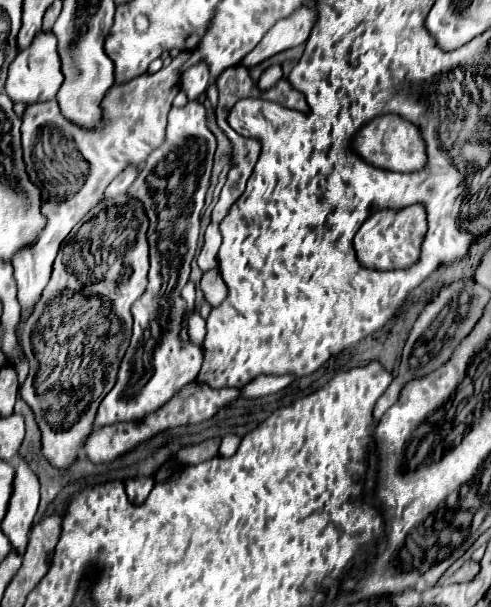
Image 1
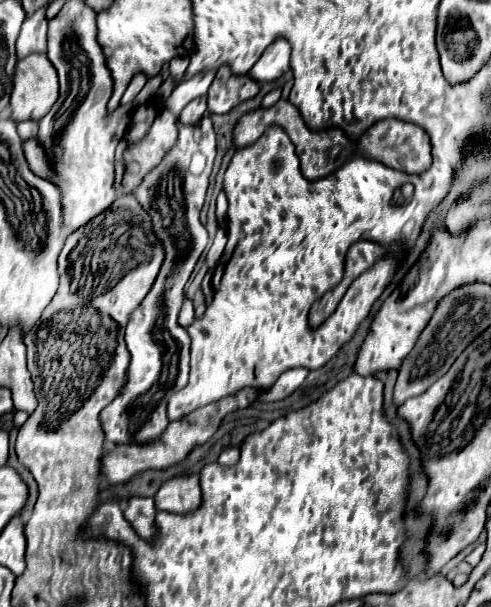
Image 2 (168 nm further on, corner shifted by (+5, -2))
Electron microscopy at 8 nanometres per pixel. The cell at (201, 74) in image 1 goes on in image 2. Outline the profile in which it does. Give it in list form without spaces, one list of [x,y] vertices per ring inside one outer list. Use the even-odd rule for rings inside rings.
[[[207,98],[191,100],[191,102],[183,108],[183,112],[179,114],[179,122],[185,124],[185,126],[195,126],[195,124],[199,124],[199,120],[203,118],[205,110],[207,110]]]

